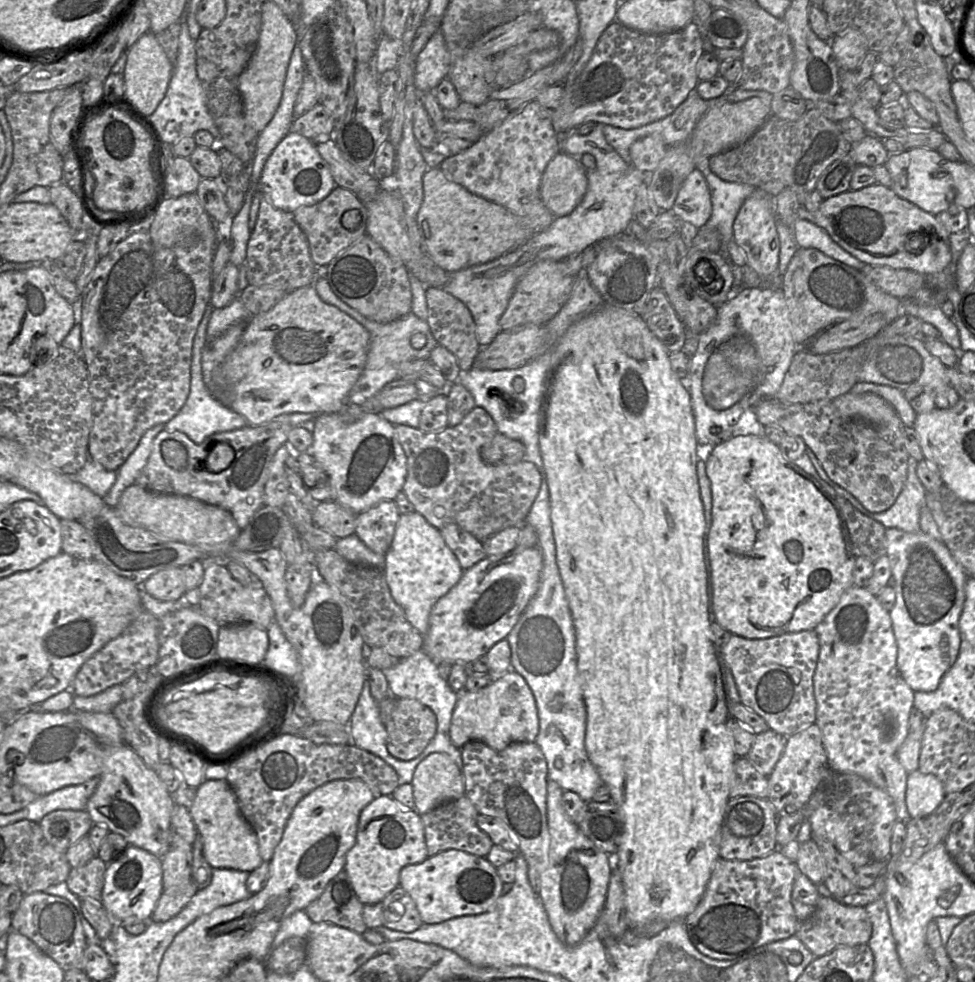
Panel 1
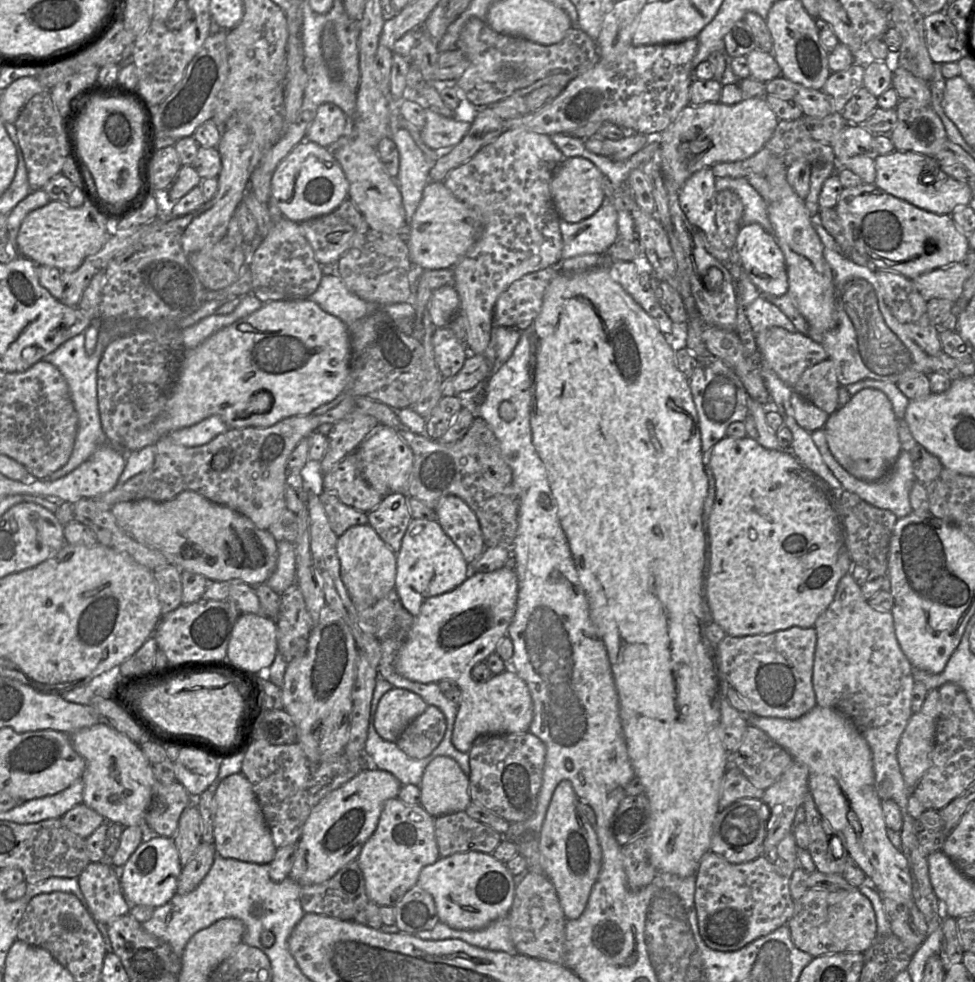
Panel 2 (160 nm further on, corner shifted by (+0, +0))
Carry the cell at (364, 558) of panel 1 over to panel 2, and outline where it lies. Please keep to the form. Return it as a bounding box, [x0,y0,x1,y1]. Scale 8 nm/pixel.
[336,524,396,609]

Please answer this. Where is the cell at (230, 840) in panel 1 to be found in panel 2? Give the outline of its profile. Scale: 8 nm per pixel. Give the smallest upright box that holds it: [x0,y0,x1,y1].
[213,772,277,864]

